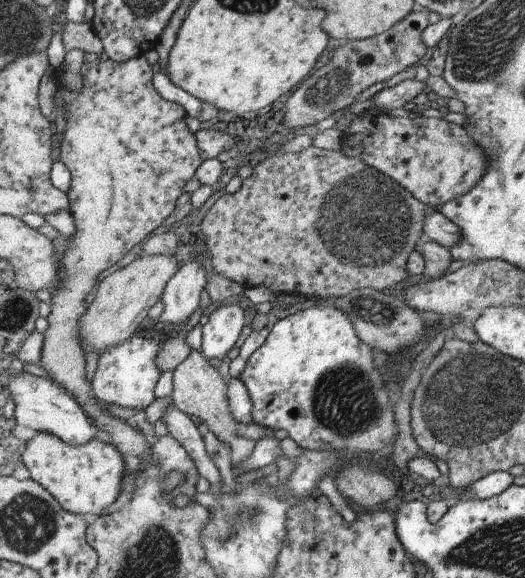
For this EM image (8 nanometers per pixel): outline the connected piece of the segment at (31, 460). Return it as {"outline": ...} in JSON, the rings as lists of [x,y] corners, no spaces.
{"outline":[[[35,432],[27,440],[22,461],[30,471],[30,477],[47,489],[66,511],[100,517],[118,508],[115,504],[120,493],[125,463],[118,448],[105,438],[92,438],[89,442],[74,445],[48,432]]]}

